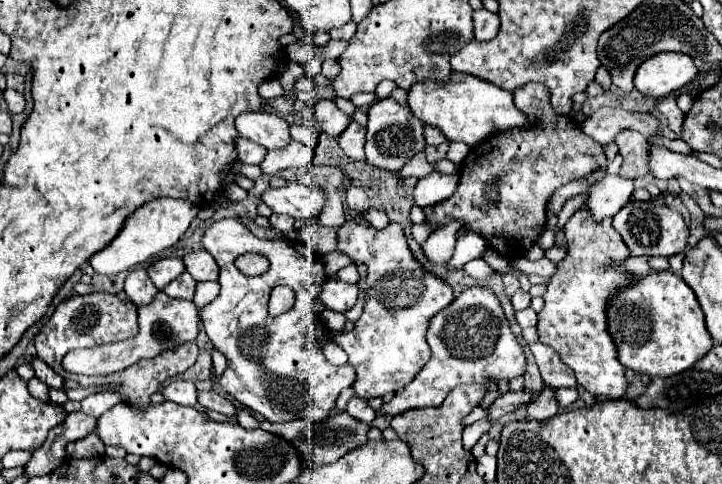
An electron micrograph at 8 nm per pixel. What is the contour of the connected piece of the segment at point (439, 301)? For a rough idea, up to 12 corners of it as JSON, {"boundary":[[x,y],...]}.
{"boundary":[[347,220],[337,250],[367,266],[365,310],[333,342],[357,396],[397,392],[431,358],[453,290],[399,224]]}

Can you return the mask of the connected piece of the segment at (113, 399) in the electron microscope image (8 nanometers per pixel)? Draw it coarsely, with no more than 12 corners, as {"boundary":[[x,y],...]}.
{"boundary":[[99,392],[85,398],[83,412],[99,418],[123,400],[119,394]]}

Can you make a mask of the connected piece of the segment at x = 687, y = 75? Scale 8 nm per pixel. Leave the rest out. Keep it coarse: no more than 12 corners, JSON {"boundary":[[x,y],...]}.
{"boundary":[[681,52],[647,58],[635,88],[667,98],[697,76],[693,58]]}

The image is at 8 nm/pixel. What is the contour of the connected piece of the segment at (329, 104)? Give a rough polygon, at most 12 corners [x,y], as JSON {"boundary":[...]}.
{"boundary":[[317,100],[319,128],[333,138],[351,118],[335,100]]}

